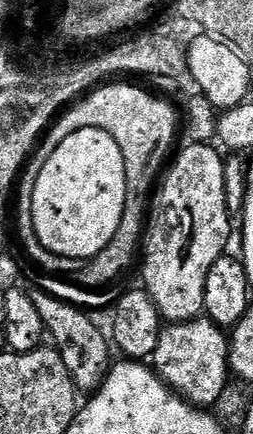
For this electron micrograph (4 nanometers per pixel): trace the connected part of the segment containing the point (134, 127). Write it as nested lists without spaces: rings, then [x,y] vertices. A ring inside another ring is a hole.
[[[110,83],[107,87],[98,85],[93,90],[98,99],[102,99],[102,107],[86,107],[86,129],[100,129],[122,147],[126,200],[120,225],[116,225],[116,233],[112,233],[112,241],[108,241],[108,245],[104,245],[104,249],[100,249],[100,253],[93,259],[83,262],[76,282],[82,287],[106,287],[133,265],[134,258],[135,263],[139,258],[140,248],[144,243],[144,232],[148,227],[146,206],[149,203],[151,206],[152,192],[167,166],[166,154],[174,143],[174,134],[180,131],[180,119],[179,116],[178,119],[174,116],[173,109],[164,100],[157,99],[156,96],[149,95],[144,88],[133,87],[130,83]],[[130,103],[134,103],[134,107],[130,107]]]

